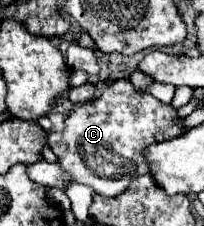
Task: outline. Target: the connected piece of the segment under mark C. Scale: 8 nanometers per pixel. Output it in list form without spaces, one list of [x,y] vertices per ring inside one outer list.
[[[116,79],[100,99],[70,111],[64,119],[64,131],[50,133],[48,141],[58,157],[58,165],[70,173],[72,181],[88,185],[100,195],[114,197],[122,193],[134,177],[148,173],[148,165],[140,153],[144,147],[182,133],[184,127],[172,105],[160,103],[152,95],[138,95],[128,79]]]

